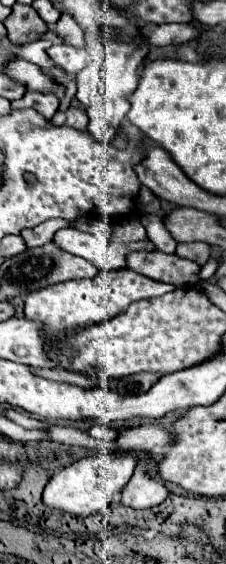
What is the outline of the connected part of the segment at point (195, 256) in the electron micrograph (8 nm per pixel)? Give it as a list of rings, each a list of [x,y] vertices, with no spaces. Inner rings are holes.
[[[192,242],[192,244],[178,244],[176,248],[178,256],[184,256],[188,260],[198,262],[200,266],[204,266],[210,258],[210,246],[204,242]]]

